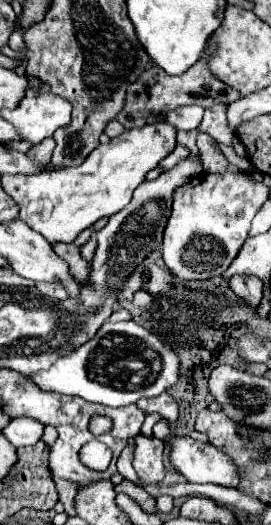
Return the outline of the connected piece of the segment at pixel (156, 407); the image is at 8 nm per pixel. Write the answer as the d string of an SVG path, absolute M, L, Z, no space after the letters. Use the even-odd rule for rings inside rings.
M162 393L160 397L156 399L144 399L144 401L138 401L136 407L142 411L142 413L158 413L162 417L168 417L168 421L176 421L178 417L178 403L168 395L168 393Z

